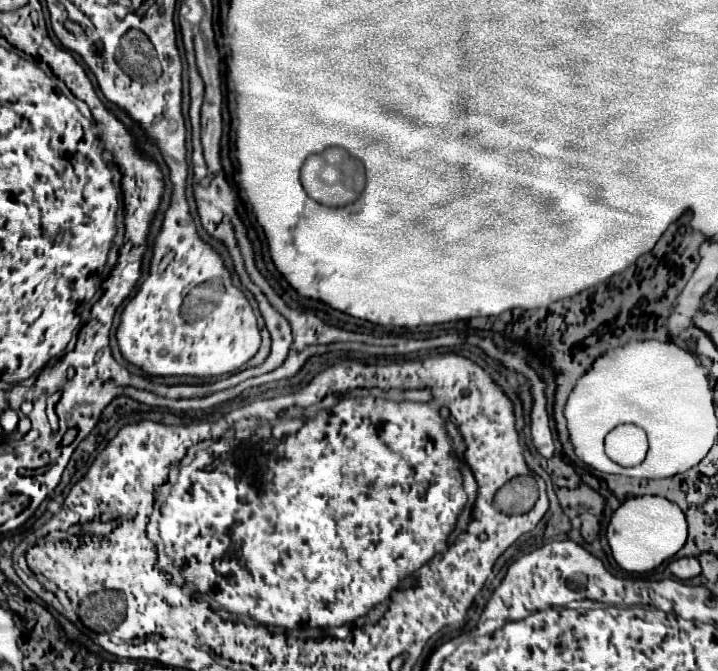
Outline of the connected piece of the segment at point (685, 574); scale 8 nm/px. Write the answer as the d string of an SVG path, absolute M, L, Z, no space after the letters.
M679 558L669 564L669 570L679 580L689 580L689 578L695 578L701 574L701 564L697 558Z

